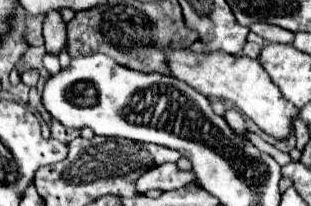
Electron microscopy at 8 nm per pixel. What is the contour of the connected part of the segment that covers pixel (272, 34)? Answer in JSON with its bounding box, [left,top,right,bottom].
[250,23,294,43]

